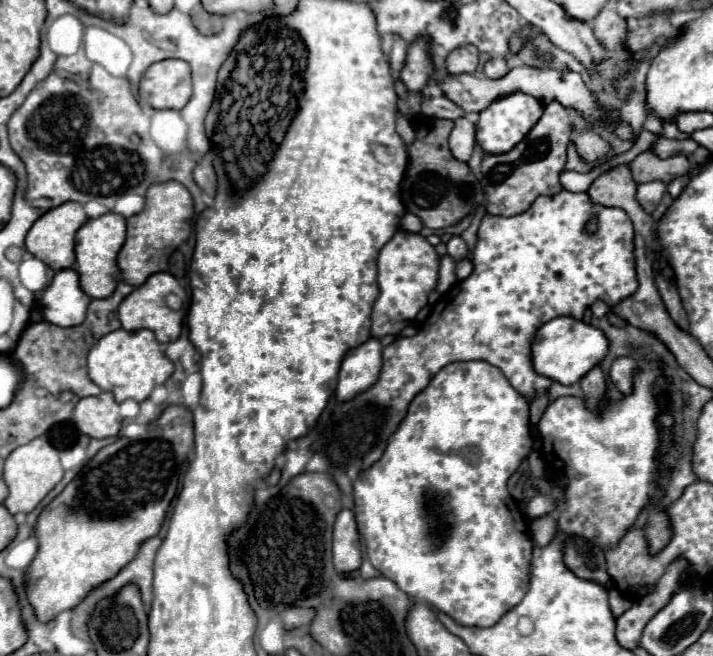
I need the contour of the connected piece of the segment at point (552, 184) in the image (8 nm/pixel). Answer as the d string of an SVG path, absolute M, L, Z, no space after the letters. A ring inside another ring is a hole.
M551 101L549 105L545 105L543 117L511 151L483 157L481 173L485 177L485 209L489 215L513 217L525 213L537 197L555 195L563 189L559 183L559 175L565 169L567 147L571 143L571 131L577 121L579 113L575 109L563 107L559 101Z

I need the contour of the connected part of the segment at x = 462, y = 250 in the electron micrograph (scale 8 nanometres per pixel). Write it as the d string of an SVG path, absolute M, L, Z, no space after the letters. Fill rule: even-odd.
M451 237L451 241L447 243L447 255L453 259L453 261L461 261L467 257L467 245L461 237Z

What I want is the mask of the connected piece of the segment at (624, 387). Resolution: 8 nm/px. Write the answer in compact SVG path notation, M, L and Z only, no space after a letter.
M619 357L619 359L615 359L615 363L611 367L611 379L619 391L629 395L633 391L633 377L637 371L639 371L639 363L635 359Z

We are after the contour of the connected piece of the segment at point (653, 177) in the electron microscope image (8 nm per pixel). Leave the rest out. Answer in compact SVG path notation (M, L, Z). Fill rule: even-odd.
M645 151L629 163L629 169L633 173L635 183L647 183L647 181L669 183L673 177L679 177L685 171L689 171L689 161L685 155L673 155L669 159L659 159L651 151Z

